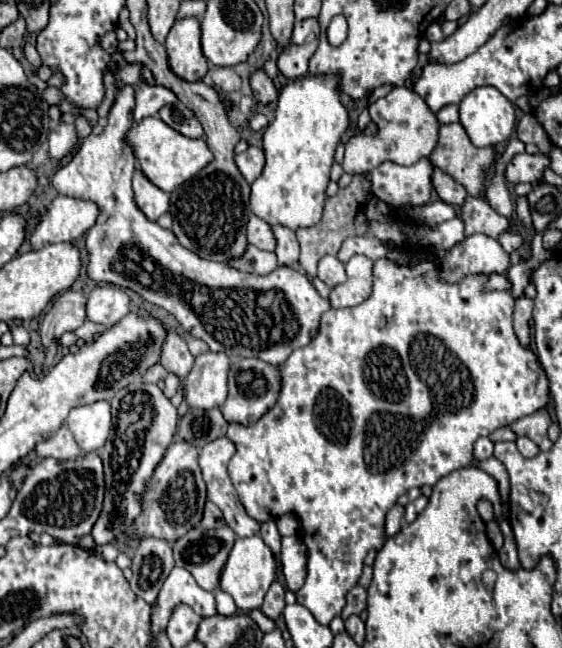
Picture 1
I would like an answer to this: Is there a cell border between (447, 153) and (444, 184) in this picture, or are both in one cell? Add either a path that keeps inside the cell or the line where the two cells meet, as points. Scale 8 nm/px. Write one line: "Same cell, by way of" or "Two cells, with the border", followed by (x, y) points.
Two cells, with the border (434, 168), (443, 170), (451, 179), (463, 185), (470, 193), (470, 196)

